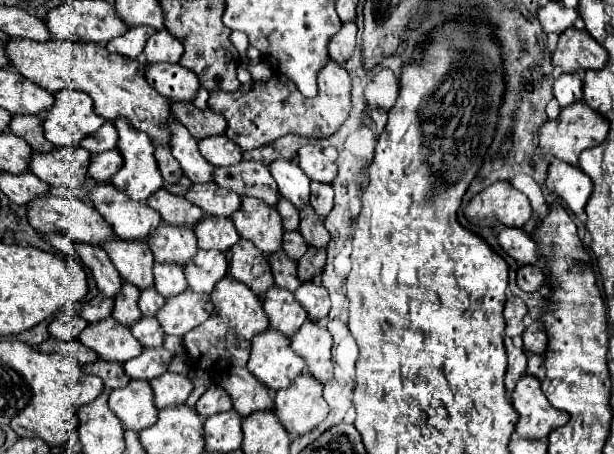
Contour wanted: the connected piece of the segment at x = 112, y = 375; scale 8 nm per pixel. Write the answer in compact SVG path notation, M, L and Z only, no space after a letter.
M97 361L97 363L93 363L93 365L83 365L81 371L83 371L83 373L89 373L89 375L101 377L107 389L121 389L121 387L125 387L125 385L129 383L129 377L125 375L121 363Z

